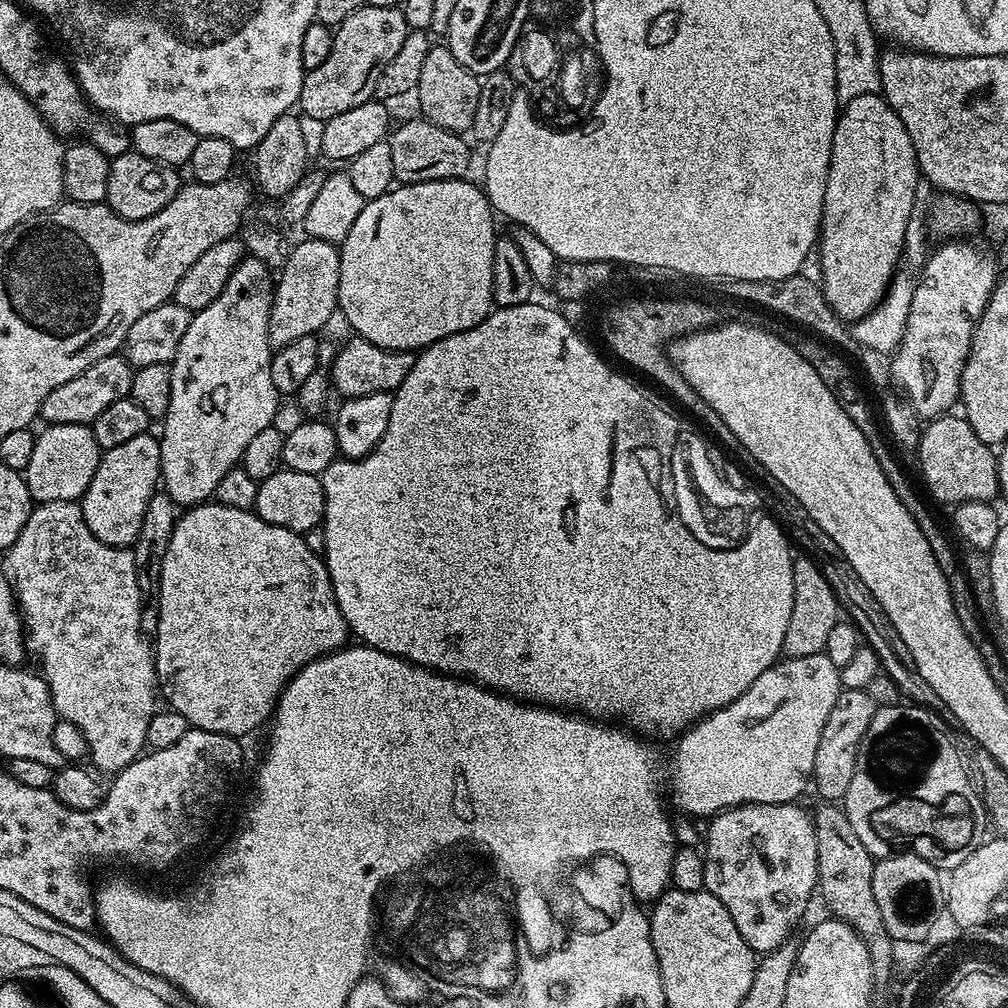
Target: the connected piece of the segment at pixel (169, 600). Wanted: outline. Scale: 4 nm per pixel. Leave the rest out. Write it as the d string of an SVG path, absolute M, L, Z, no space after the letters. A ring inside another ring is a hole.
M215 502L193 504L179 513L174 530L170 534L170 546L166 546L166 558L162 558L160 567L160 613L154 633L154 655L159 695L163 699L165 696L168 699L167 707L185 716L191 727L244 738L247 732L254 731L264 719L265 723L273 715L277 700L295 672L302 670L302 666L314 662L319 656L328 656L331 652L345 647L349 640L348 623L346 618L342 618L342 610L338 610L328 567L324 565L321 557L312 553L310 546L306 546L301 533L274 526L256 515L255 511Z

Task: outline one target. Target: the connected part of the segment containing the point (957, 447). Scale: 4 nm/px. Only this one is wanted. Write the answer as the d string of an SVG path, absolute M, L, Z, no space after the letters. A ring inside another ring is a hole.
M945 414L929 419L920 434L920 472L928 492L940 504L955 506L962 502L992 502L997 499L998 482L997 453L978 434L963 415Z

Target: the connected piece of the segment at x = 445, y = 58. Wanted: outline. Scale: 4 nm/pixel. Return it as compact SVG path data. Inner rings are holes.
M446 46L429 47L426 62L422 65L422 78L418 78L415 99L420 99L423 119L434 122L434 126L442 126L442 130L450 130L464 134L471 129L474 114L478 107L478 90L480 82L477 73L466 70L458 58Z

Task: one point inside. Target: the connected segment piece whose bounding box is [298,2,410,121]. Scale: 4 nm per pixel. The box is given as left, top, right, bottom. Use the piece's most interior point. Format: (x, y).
(365, 42)

